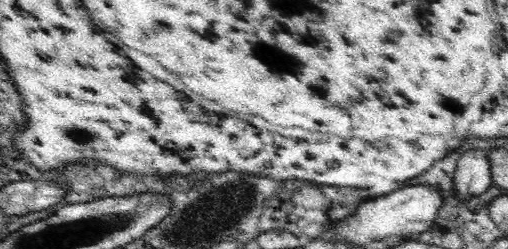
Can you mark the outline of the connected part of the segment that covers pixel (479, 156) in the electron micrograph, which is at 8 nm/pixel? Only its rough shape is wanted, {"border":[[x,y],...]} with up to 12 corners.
{"border":[[473,147],[456,164],[461,201],[492,183],[489,148]]}

